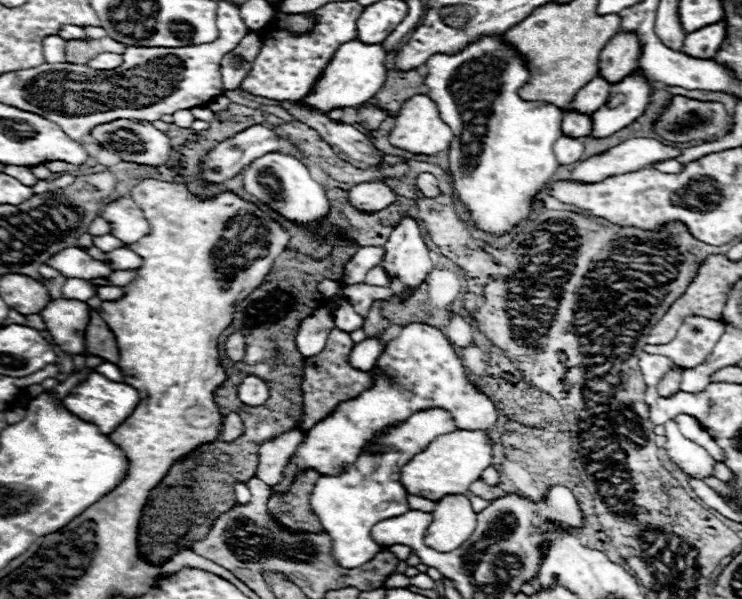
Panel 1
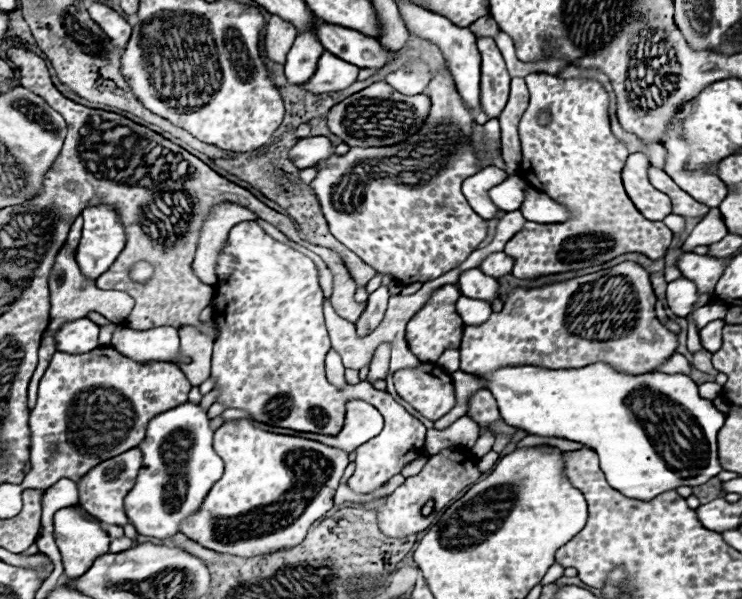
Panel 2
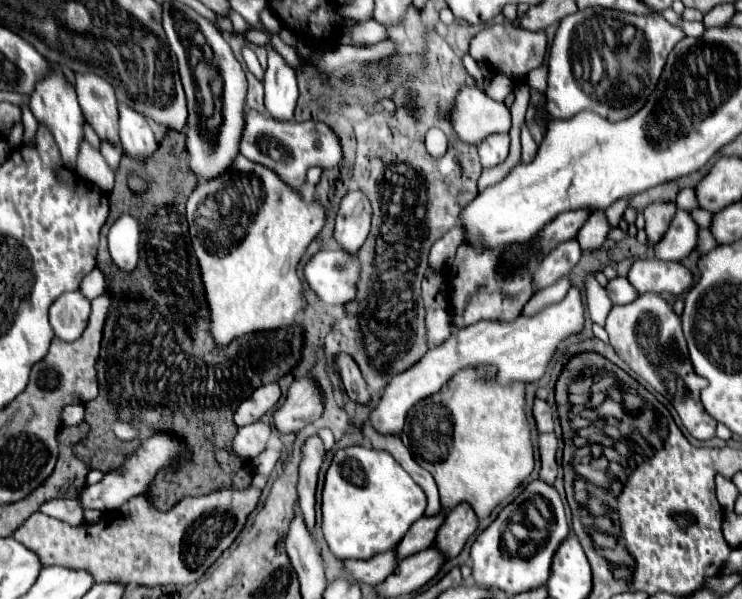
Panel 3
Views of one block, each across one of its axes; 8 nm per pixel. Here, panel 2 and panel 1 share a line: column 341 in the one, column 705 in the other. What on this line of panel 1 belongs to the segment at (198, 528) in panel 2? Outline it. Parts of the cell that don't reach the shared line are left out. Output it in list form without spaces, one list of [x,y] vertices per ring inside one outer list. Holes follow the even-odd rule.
[[[666,422],[666,452],[668,458],[688,476],[696,478],[696,480],[704,480],[708,476],[714,476],[714,464],[716,460],[704,450],[700,448],[696,442],[684,438],[678,430],[678,426],[674,422]]]

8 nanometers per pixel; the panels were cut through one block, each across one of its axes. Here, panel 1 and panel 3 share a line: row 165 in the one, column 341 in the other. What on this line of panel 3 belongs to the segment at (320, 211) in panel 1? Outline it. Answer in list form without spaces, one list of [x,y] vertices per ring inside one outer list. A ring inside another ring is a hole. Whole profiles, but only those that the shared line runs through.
[[[318,250],[304,266],[304,278],[310,288],[328,304],[346,304],[354,300],[360,262],[344,250]]]

